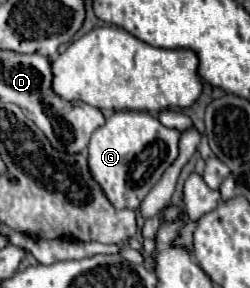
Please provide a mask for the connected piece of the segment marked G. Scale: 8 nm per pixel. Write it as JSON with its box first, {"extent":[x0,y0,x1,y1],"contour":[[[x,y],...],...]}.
{"extent":[88,110,180,210],"contour":[[[134,110],[114,112],[106,118],[106,124],[92,134],[88,164],[94,180],[102,186],[104,194],[116,208],[136,210],[142,204],[162,174],[176,162],[180,134],[180,130],[166,128],[148,112]]]}

